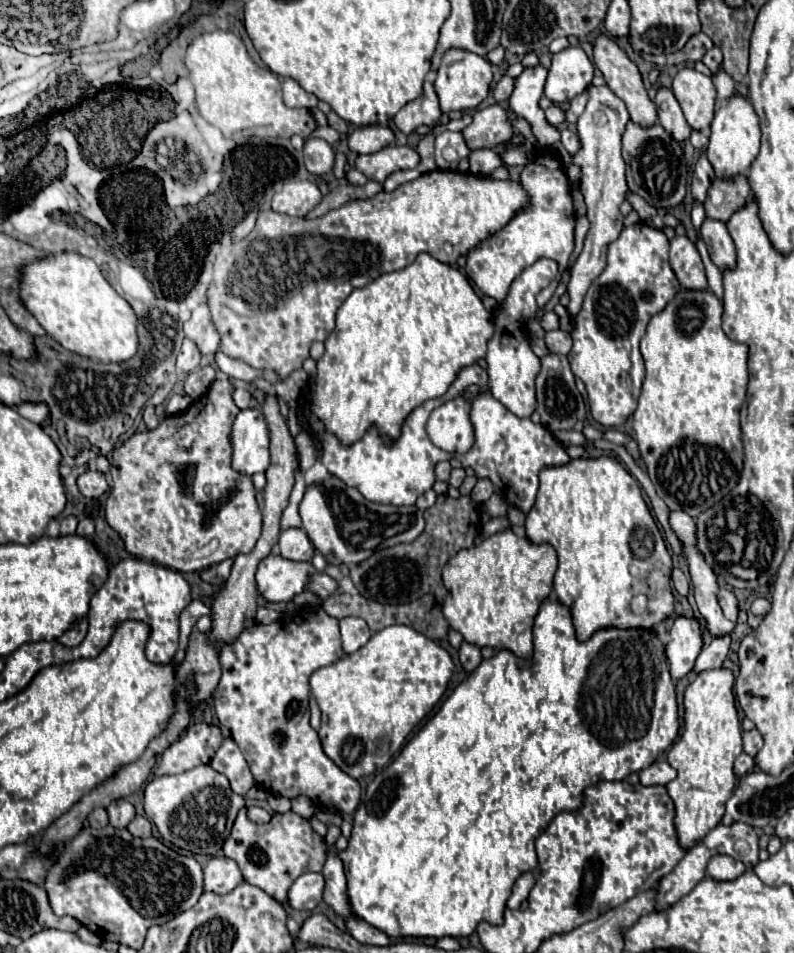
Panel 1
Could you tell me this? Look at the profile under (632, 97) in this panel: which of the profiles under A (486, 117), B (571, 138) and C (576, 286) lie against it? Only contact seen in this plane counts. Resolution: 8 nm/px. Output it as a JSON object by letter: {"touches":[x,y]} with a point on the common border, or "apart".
{"A":"apart","B":"apart","C":{"touches":[619,98]}}

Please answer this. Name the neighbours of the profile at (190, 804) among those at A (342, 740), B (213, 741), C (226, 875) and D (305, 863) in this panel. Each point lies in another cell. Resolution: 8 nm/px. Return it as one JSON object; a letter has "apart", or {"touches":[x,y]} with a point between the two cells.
{"A":"apart","B":{"touches":[180,772]},"C":{"touches":[214,856]},"D":{"touches":[230,830]}}

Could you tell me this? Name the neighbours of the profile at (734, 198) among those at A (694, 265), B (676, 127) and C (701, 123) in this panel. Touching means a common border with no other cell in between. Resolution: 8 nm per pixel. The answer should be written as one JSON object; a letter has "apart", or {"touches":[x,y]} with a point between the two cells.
{"A":"apart","B":"apart","C":"apart"}

